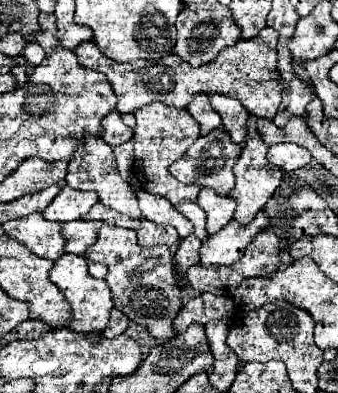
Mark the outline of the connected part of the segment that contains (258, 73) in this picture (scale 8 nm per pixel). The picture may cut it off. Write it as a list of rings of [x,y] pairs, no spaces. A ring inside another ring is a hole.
[[[264,27],[258,33],[258,37],[252,37],[248,41],[244,39],[236,41],[236,45],[230,45],[228,49],[224,49],[214,61],[210,61],[208,65],[200,65],[200,67],[192,67],[184,63],[184,59],[174,57],[174,53],[158,61],[140,59],[140,61],[116,63],[108,59],[94,41],[80,43],[74,49],[74,53],[82,67],[94,69],[106,75],[106,79],[110,81],[118,97],[116,109],[120,113],[134,113],[136,109],[148,103],[154,103],[154,101],[184,109],[196,93],[224,93],[228,97],[242,101],[242,105],[252,115],[262,117],[262,119],[272,119],[282,101],[282,87],[276,81],[278,79],[276,77],[276,63],[278,63],[276,41],[278,41],[278,33],[270,27]]]

